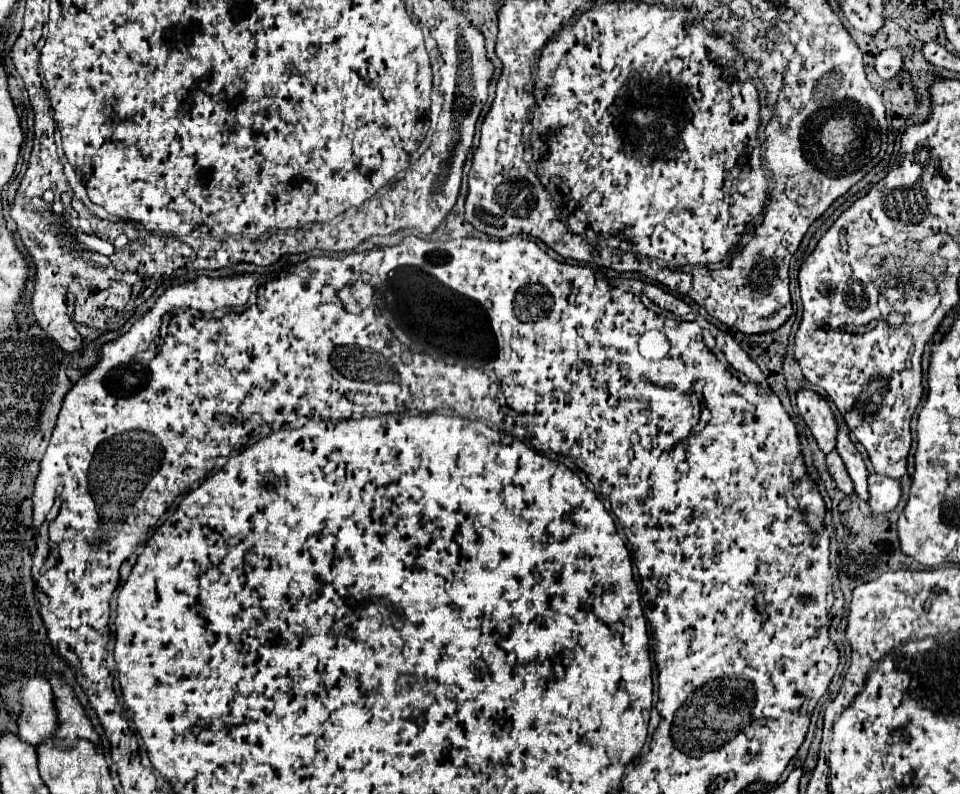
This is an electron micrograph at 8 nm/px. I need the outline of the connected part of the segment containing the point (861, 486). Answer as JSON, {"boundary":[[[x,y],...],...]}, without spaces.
{"boundary":[[[837,434],[837,446],[835,450],[839,452],[853,484],[855,484],[855,494],[861,498],[861,500],[867,500],[867,470],[865,470],[865,464],[863,464],[863,458],[859,454],[859,450],[855,448],[855,444],[849,440],[847,434]]]}

